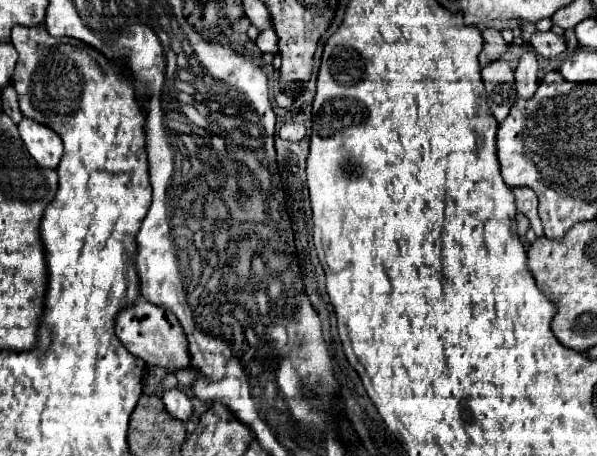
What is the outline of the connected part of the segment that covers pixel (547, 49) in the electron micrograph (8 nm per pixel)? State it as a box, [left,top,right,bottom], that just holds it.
[530,31,566,59]

